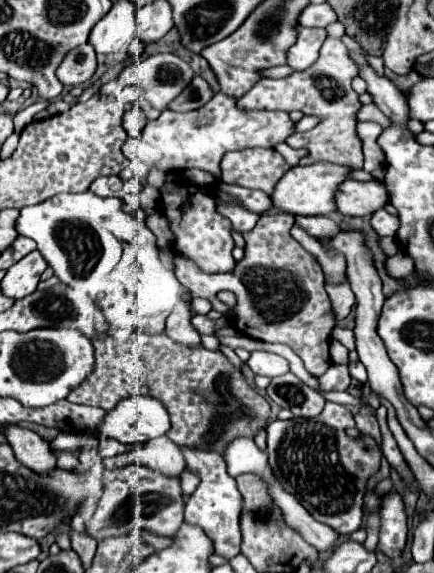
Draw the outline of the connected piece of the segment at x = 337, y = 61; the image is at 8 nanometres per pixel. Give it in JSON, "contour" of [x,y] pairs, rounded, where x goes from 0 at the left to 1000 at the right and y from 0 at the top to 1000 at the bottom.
{"contour":[[[756,63],[751,73],[737,84],[737,101],[696,126],[673,126],[668,133],[650,140],[594,140],[553,175],[548,185],[567,192],[691,192],[700,199],[737,202],[742,213],[719,223],[714,230],[687,230],[682,237],[668,237],[659,251],[677,262],[700,258],[710,269],[691,276],[691,286],[724,286],[737,279],[806,290],[806,293],[834,293],[839,272],[834,272],[834,244],[820,234],[820,195],[834,188],[825,164],[811,157],[811,136],[825,129],[825,119],[816,119],[816,108],[802,101],[797,80],[783,73],[783,66]]]}

